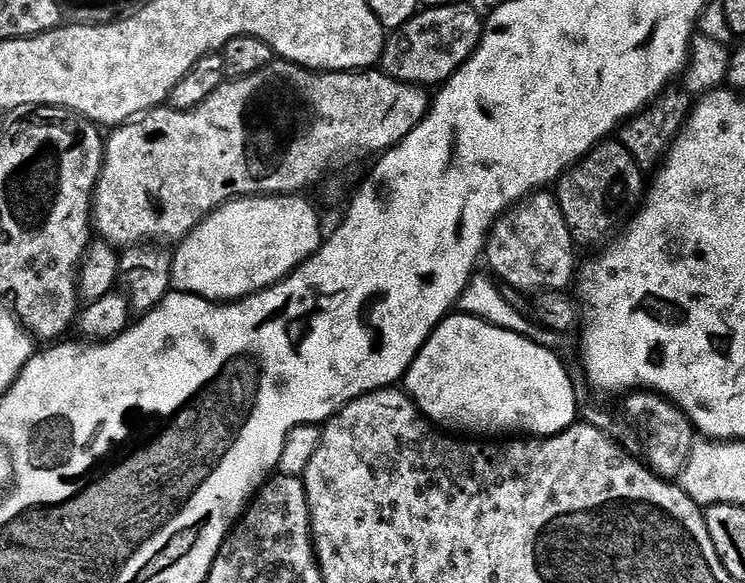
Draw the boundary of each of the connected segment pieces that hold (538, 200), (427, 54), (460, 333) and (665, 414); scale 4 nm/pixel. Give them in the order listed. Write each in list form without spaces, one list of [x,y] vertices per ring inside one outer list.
[[[541,190],[497,220],[488,237],[486,261],[493,268],[491,271],[509,289],[512,287],[520,292],[536,292],[535,294],[563,293],[564,287],[571,280],[573,283],[578,268],[575,250],[577,251],[559,202],[555,195]]]
[[[460,2],[417,11],[410,22],[395,29],[385,39],[382,71],[384,75],[403,84],[443,85],[476,53],[480,39],[484,37],[484,25],[482,16]]]
[[[449,314],[432,331],[432,337],[422,346],[402,384],[418,411],[437,429],[452,434],[469,432],[472,438],[547,438],[565,432],[578,420],[576,388],[569,369],[564,369],[563,362],[548,346],[488,324],[479,316]]]
[[[651,390],[633,391],[628,398],[628,408],[632,411],[631,423],[640,433],[643,455],[648,455],[647,467],[657,476],[669,482],[675,481],[684,472],[694,443],[694,429],[688,415],[671,400]]]

